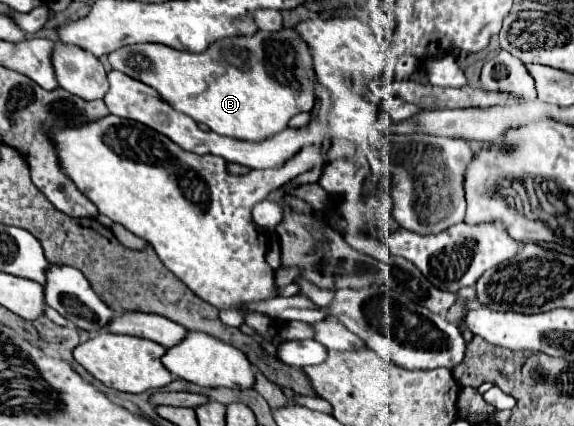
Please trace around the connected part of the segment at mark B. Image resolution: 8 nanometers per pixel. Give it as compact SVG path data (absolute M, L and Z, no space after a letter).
M282 29L278 33L256 31L250 37L220 39L212 43L202 53L184 53L160 43L140 43L126 45L108 55L112 69L126 73L128 77L140 79L142 83L154 87L176 111L190 115L196 123L208 125L214 133L244 139L262 141L282 129L296 113L310 113L314 107L310 73L314 69L308 45L296 35L294 29Z

